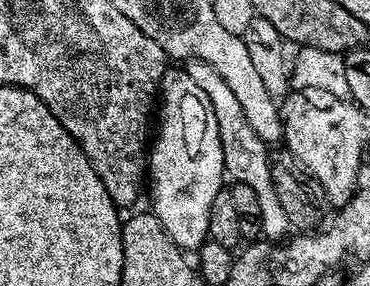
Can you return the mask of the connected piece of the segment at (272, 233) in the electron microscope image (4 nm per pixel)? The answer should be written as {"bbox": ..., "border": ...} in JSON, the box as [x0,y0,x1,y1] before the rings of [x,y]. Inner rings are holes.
{"bbox":[186,61,290,242],"border":[[[189,61],[186,68],[190,79],[198,83],[198,88],[210,99],[210,107],[214,107],[214,119],[218,119],[218,139],[222,139],[222,159],[224,160],[224,172],[233,182],[241,181],[257,192],[258,204],[261,211],[261,234],[269,241],[283,242],[289,236],[290,226],[286,207],[282,207],[282,199],[278,199],[278,191],[274,187],[272,178],[272,162],[270,149],[265,141],[250,127],[242,106],[230,91],[226,79],[201,61]]]}

